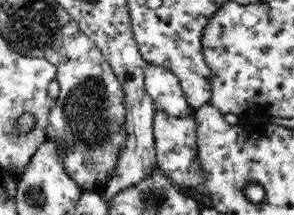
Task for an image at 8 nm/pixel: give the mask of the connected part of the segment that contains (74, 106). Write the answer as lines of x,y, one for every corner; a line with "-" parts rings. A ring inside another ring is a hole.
70,21
64,26
61,41
61,60
55,76
60,91
49,114
48,140
58,144
64,170
82,191
103,194
116,172
118,156
126,146
126,107
122,83
94,41
82,32
76,22

